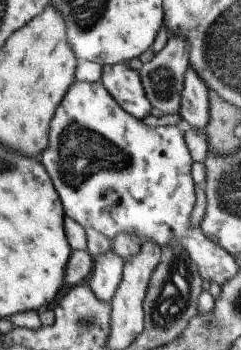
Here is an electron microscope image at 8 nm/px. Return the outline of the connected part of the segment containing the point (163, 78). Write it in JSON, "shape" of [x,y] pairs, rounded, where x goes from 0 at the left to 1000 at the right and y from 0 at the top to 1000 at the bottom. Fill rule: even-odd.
{"shape":[[[718,91],[714,103],[697,103],[685,131],[651,154],[639,154],[614,180],[593,180],[568,203],[618,297],[643,314],[672,320],[676,329],[714,329],[743,317],[747,263],[759,211],[780,189],[780,160],[784,126],[776,126],[776,114],[759,103],[734,103],[734,91]]]}

